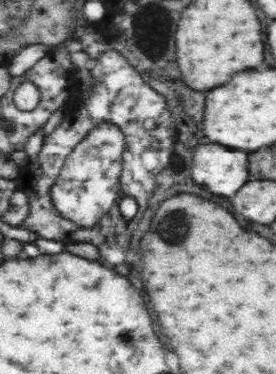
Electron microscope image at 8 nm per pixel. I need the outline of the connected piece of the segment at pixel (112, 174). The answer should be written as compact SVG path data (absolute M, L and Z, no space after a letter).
M111 121L97 123L69 155L52 188L52 198L57 210L77 226L92 226L100 217L116 209L120 193L126 143L123 131Z

